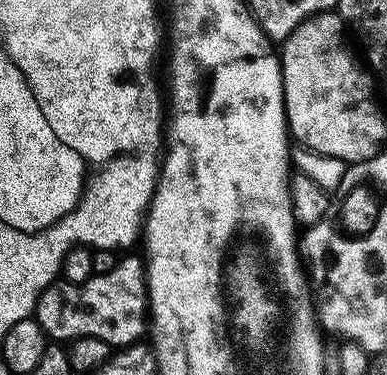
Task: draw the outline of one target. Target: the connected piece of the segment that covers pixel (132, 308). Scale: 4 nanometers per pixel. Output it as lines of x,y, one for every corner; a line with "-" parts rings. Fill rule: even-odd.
137,258
118,261
111,272
94,274
86,282
54,280
37,297
35,317
53,340
95,336
111,348
129,346
147,330
147,270

